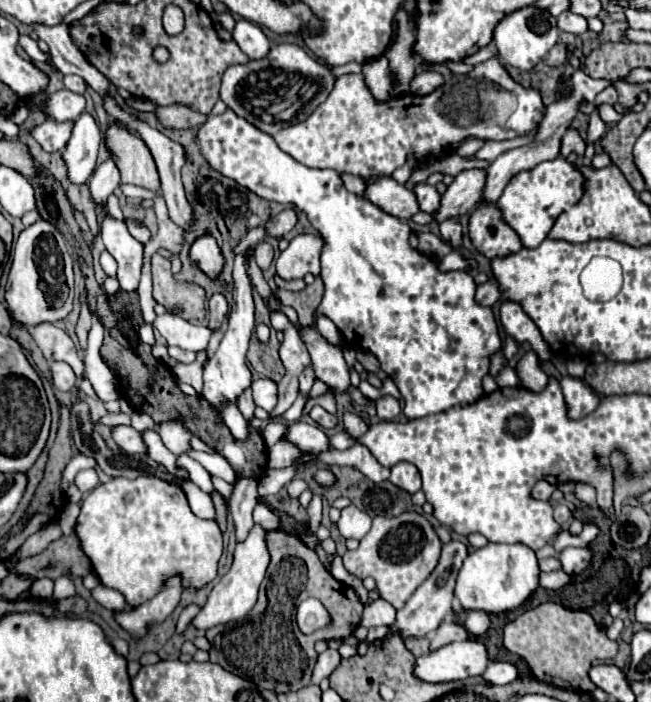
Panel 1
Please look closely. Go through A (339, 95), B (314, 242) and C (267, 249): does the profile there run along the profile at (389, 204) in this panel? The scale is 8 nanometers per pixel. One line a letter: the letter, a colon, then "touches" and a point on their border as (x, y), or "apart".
A: touches (377, 175)
B: apart
C: apart

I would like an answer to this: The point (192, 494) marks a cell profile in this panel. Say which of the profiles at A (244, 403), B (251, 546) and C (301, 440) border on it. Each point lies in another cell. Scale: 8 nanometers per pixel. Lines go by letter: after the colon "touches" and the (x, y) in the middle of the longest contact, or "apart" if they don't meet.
A: apart
B: apart
C: apart

